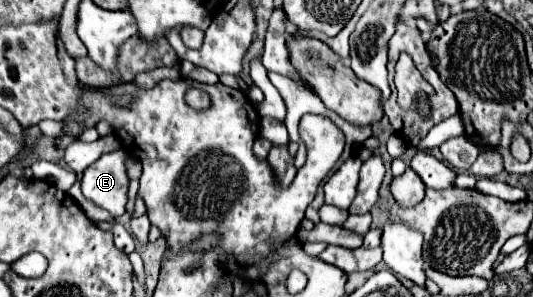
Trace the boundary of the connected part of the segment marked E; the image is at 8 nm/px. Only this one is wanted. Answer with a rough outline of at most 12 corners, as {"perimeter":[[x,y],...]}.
{"perimeter":[[126,151],[100,155],[82,193],[112,217],[126,213]]}

